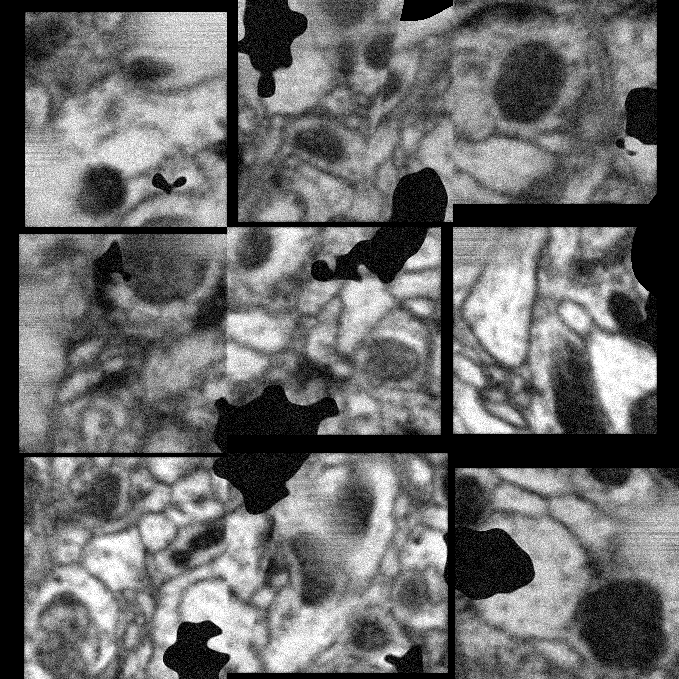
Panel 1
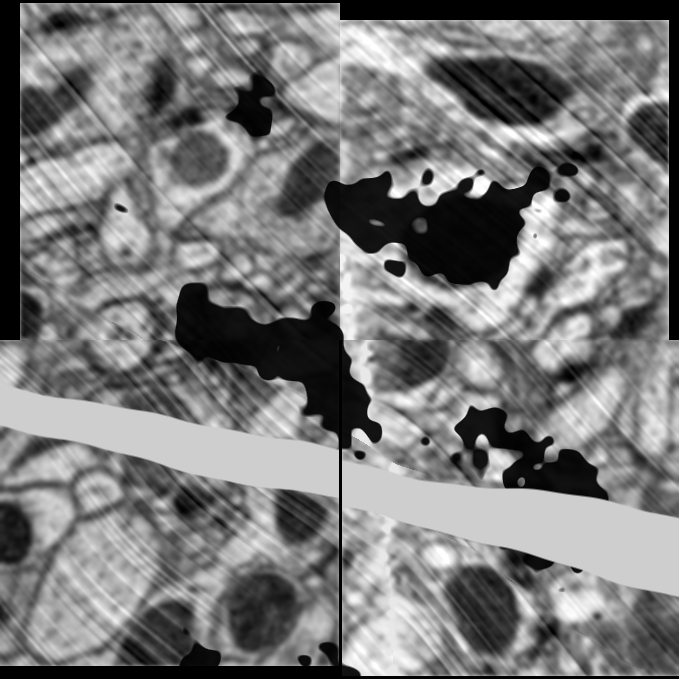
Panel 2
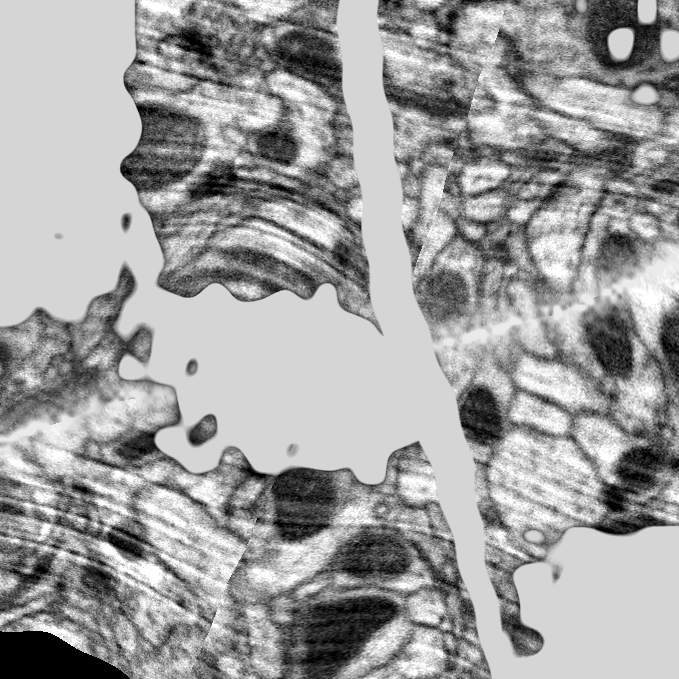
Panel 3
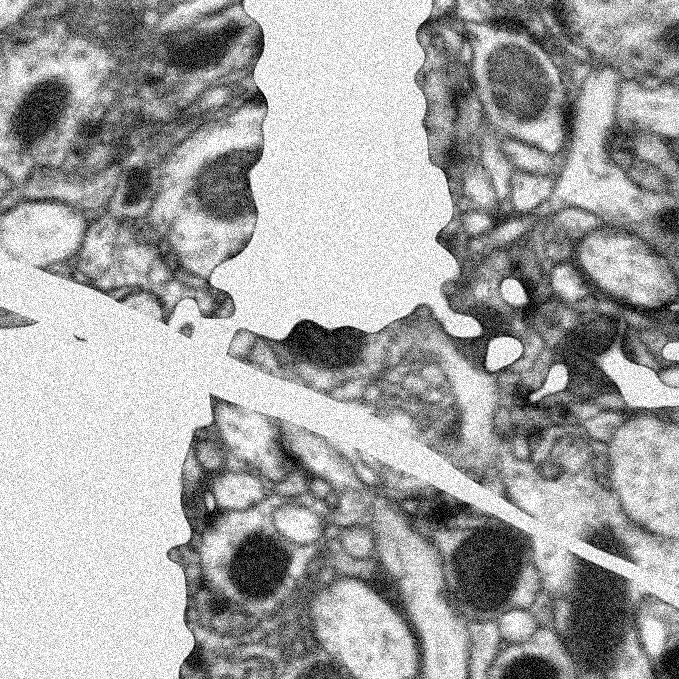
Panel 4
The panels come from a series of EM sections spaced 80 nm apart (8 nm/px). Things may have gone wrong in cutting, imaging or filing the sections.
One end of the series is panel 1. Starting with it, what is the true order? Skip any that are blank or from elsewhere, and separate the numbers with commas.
1, 3, 2, 4

